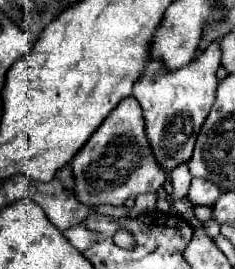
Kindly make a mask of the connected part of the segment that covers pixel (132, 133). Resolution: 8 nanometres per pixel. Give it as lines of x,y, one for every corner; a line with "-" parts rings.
134,96
124,98
108,114
100,128
90,136
88,144
84,144
84,148
80,148
80,152
72,158
72,170
76,176
74,194
84,204
122,206
126,198
156,192
164,184
166,172
152,156
152,146
148,144
144,128
144,112

